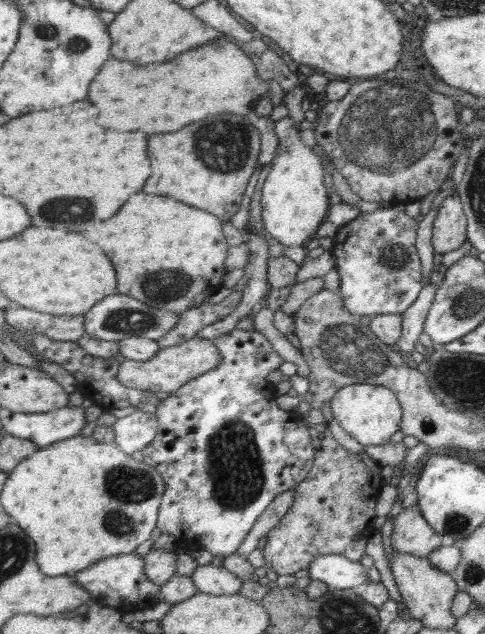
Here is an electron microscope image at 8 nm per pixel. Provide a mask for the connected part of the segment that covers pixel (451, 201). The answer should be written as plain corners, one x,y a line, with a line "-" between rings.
456,192
443,200
433,221
431,241
435,252
452,252
464,244
467,218

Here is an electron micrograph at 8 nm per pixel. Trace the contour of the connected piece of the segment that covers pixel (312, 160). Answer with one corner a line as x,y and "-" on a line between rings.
290,117
274,122
274,130
279,145
270,173
262,186
260,215
266,230
276,238
278,243
287,247
305,246
326,220
331,207
329,193
324,185
324,165
313,148
308,148
300,141
300,130

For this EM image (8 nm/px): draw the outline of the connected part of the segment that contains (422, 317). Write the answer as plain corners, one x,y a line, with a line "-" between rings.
431,280
426,282
426,286
422,286
422,291
418,299
401,314
402,315
402,334
394,347
403,355
409,355
414,352
416,343
420,334
423,334
424,323
428,316
428,311
434,301
437,290

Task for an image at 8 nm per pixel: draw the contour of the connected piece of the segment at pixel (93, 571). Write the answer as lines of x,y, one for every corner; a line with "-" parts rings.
137,553
102,558
94,562
85,570
74,574
74,578
82,588
90,593
90,602
98,603
116,609
127,618
136,611
143,612
146,608
152,608
160,604
160,585
148,579
145,572
145,561

